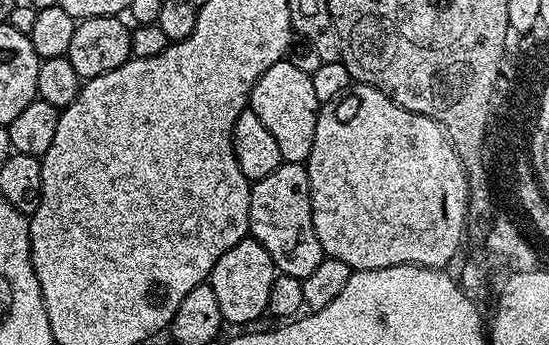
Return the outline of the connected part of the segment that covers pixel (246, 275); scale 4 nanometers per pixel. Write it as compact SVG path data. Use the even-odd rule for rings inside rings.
M253 238L242 239L240 243L233 245L233 249L221 253L217 265L213 265L209 282L213 293L217 296L217 305L221 305L224 324L251 323L254 319L261 318L262 315L266 316L268 314L269 289L273 289L276 274L273 257L269 257L269 253L265 253L263 246Z

